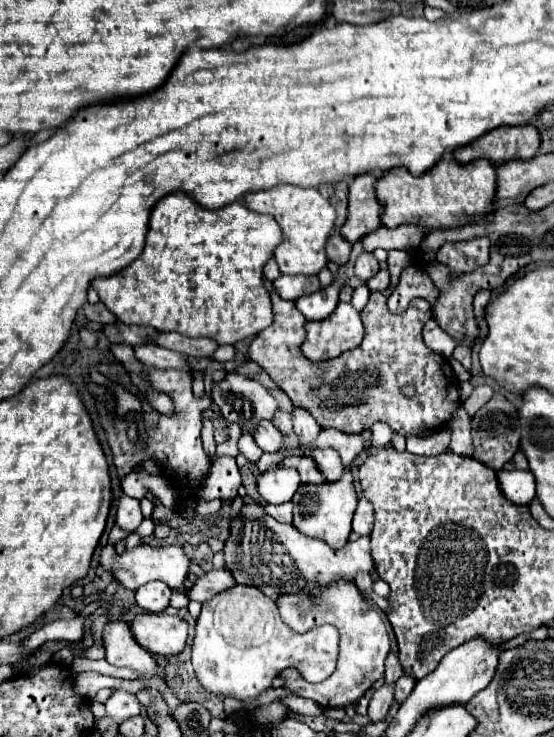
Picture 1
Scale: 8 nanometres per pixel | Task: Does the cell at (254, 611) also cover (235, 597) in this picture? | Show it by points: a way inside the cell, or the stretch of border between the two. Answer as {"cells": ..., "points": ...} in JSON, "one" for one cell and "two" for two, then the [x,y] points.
{"cells":"one","points":[[251,613]]}

